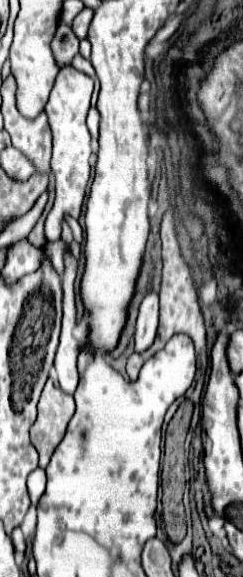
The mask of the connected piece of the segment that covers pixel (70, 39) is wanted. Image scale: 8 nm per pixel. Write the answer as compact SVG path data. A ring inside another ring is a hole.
M57 20L57 28L51 40L51 50L59 68L71 64L73 56L79 52L79 38L73 34L71 26L67 26L63 20Z

